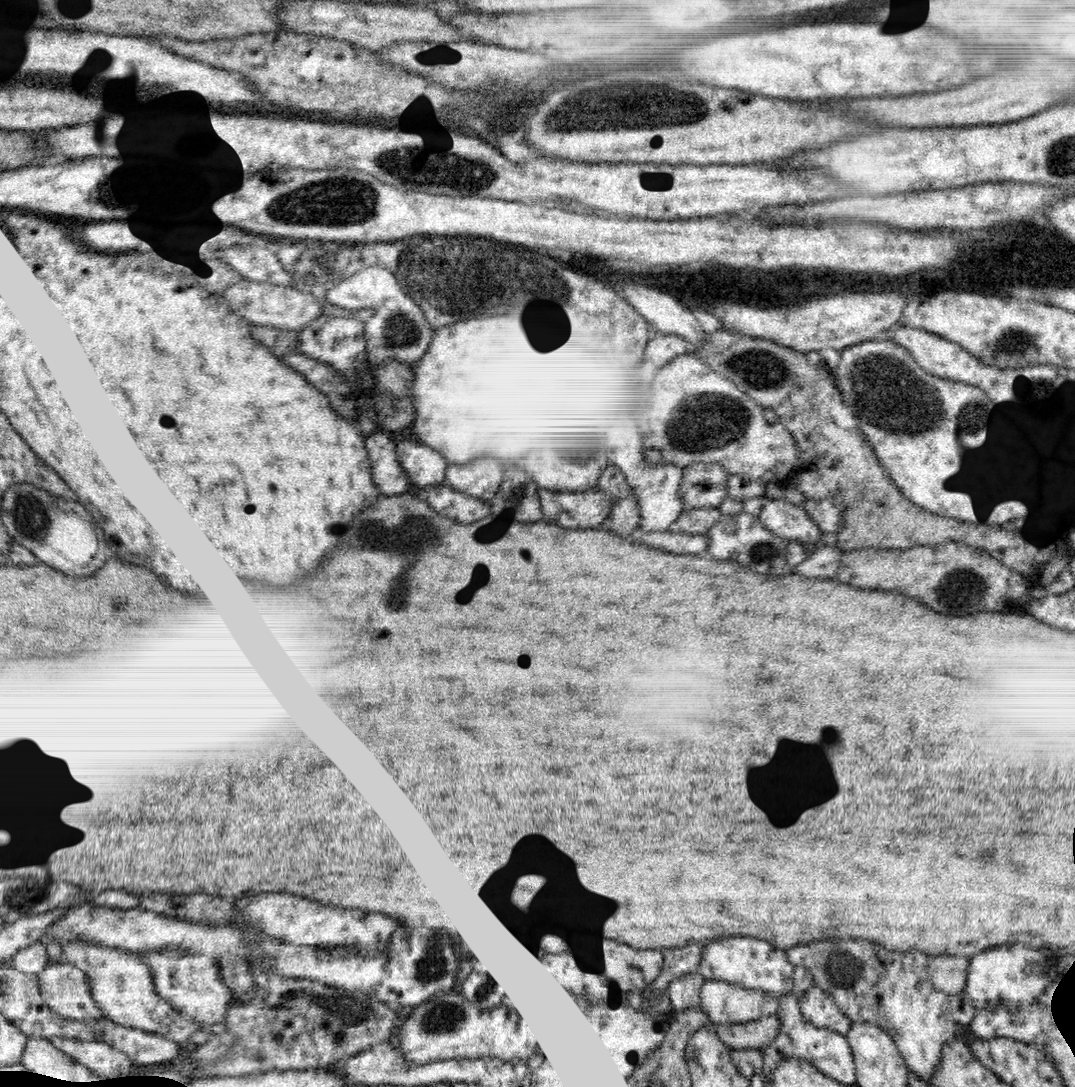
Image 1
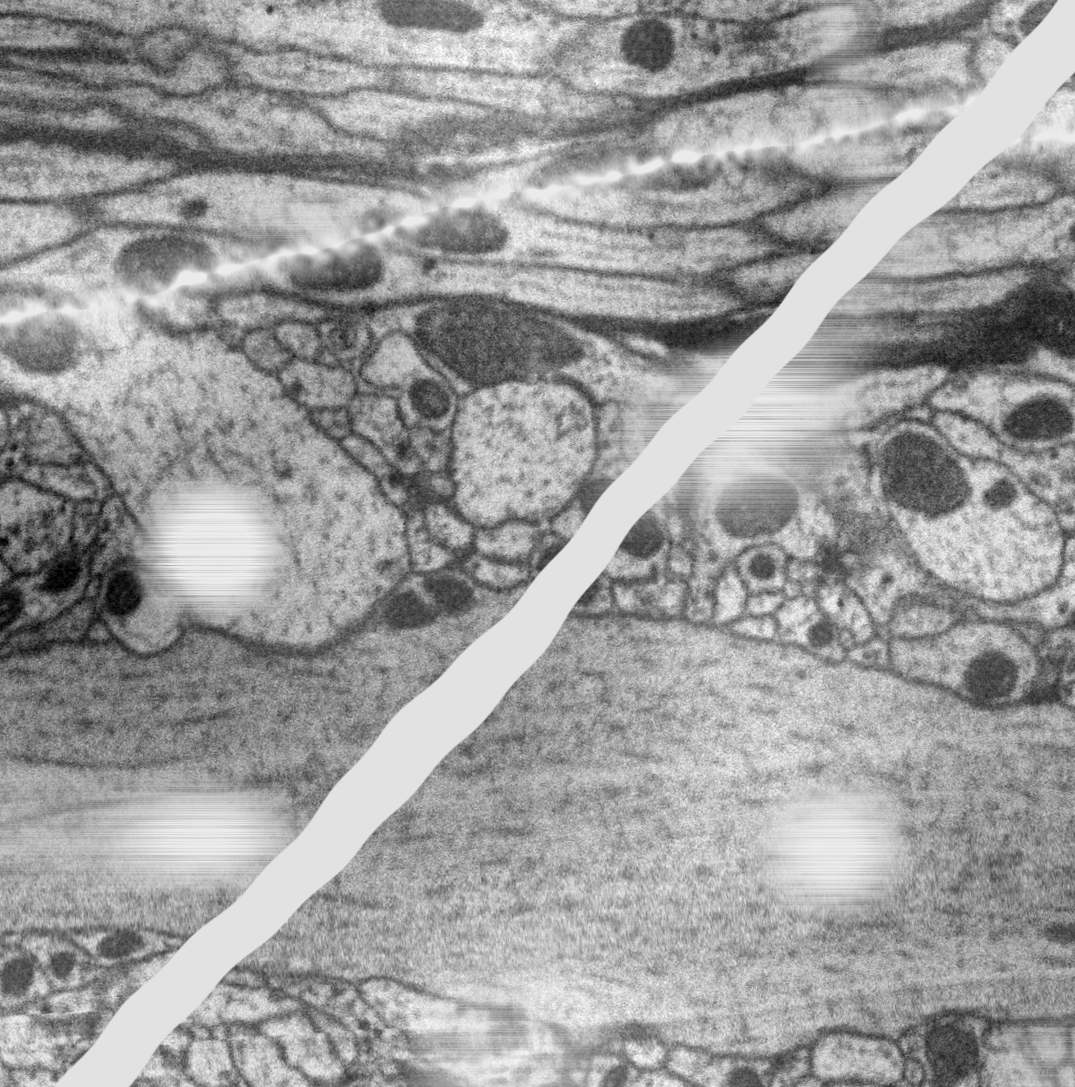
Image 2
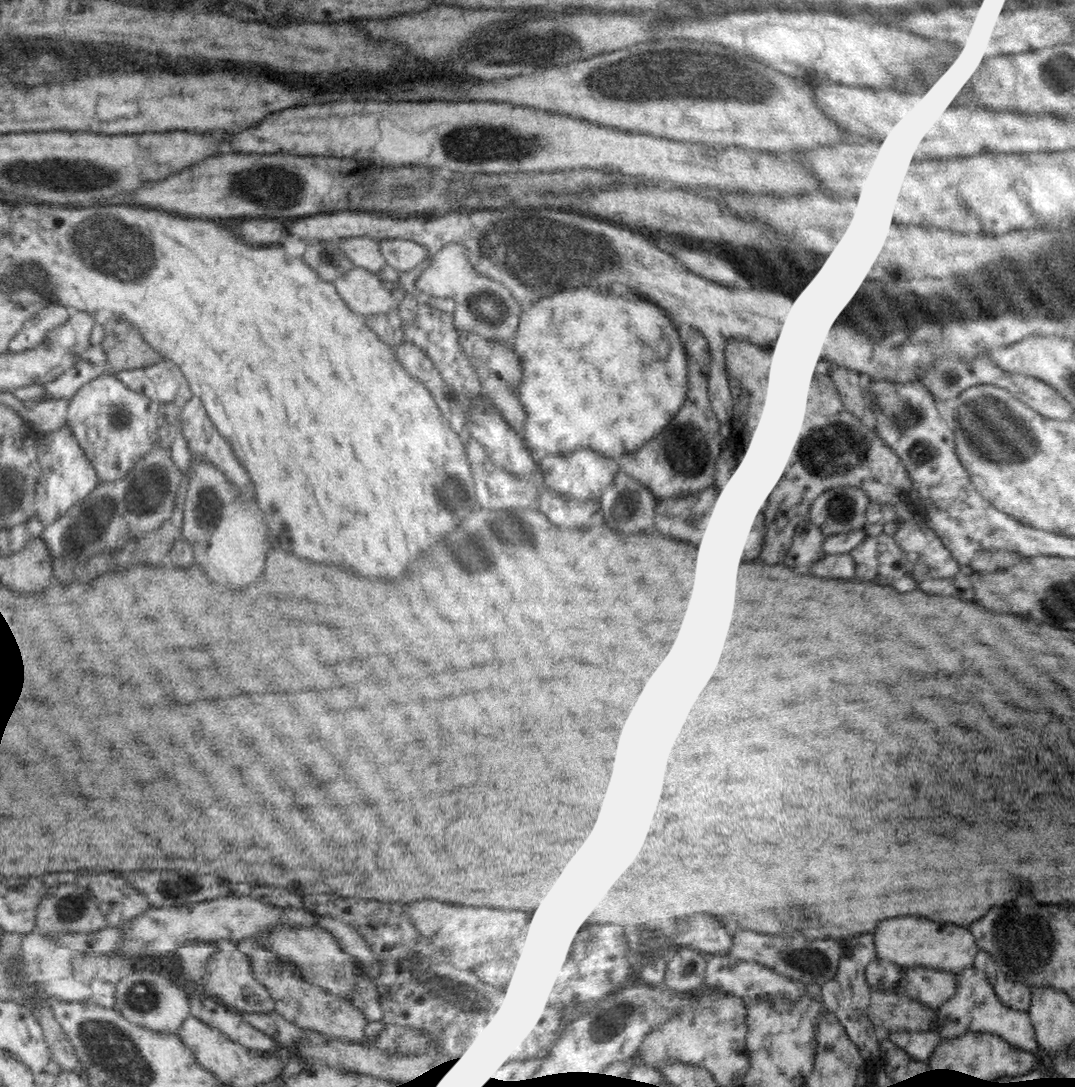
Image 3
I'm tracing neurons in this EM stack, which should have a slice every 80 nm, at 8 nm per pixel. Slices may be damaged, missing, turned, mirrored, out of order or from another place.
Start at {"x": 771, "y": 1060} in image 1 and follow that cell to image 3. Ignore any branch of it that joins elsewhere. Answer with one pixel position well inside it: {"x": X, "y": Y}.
{"x": 974, "y": 1008}

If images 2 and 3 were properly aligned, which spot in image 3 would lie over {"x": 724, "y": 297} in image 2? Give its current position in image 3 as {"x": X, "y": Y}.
{"x": 799, "y": 237}

